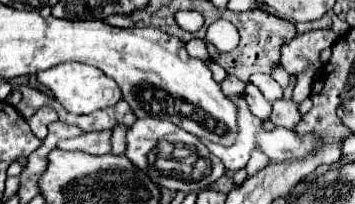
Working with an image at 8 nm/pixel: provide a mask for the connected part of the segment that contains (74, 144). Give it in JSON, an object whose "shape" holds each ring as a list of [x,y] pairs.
{"shape":[[[99,131],[99,133],[81,133],[75,139],[61,141],[57,147],[67,149],[67,151],[83,151],[91,155],[105,155],[111,151],[111,131]]]}

